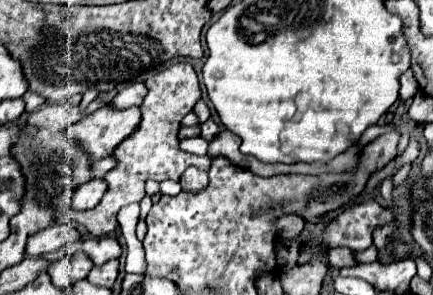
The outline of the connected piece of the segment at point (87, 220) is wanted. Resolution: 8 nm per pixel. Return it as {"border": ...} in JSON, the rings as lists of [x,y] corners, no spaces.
{"border":[[[184,62],[168,65],[162,68],[160,73],[146,79],[146,87],[148,87],[148,95],[144,97],[140,105],[142,119],[138,127],[112,153],[112,157],[116,159],[116,167],[110,169],[104,177],[108,185],[106,195],[92,211],[80,211],[80,213],[74,211],[74,215],[70,215],[70,219],[82,223],[94,237],[106,237],[114,233],[114,229],[118,227],[118,219],[116,219],[118,211],[124,205],[140,201],[146,195],[144,187],[148,179],[158,181],[158,183],[166,179],[178,181],[188,167],[198,167],[200,171],[210,169],[210,157],[198,157],[198,155],[182,151],[180,137],[178,137],[184,115],[192,111],[192,107],[202,95],[194,67]]]}

